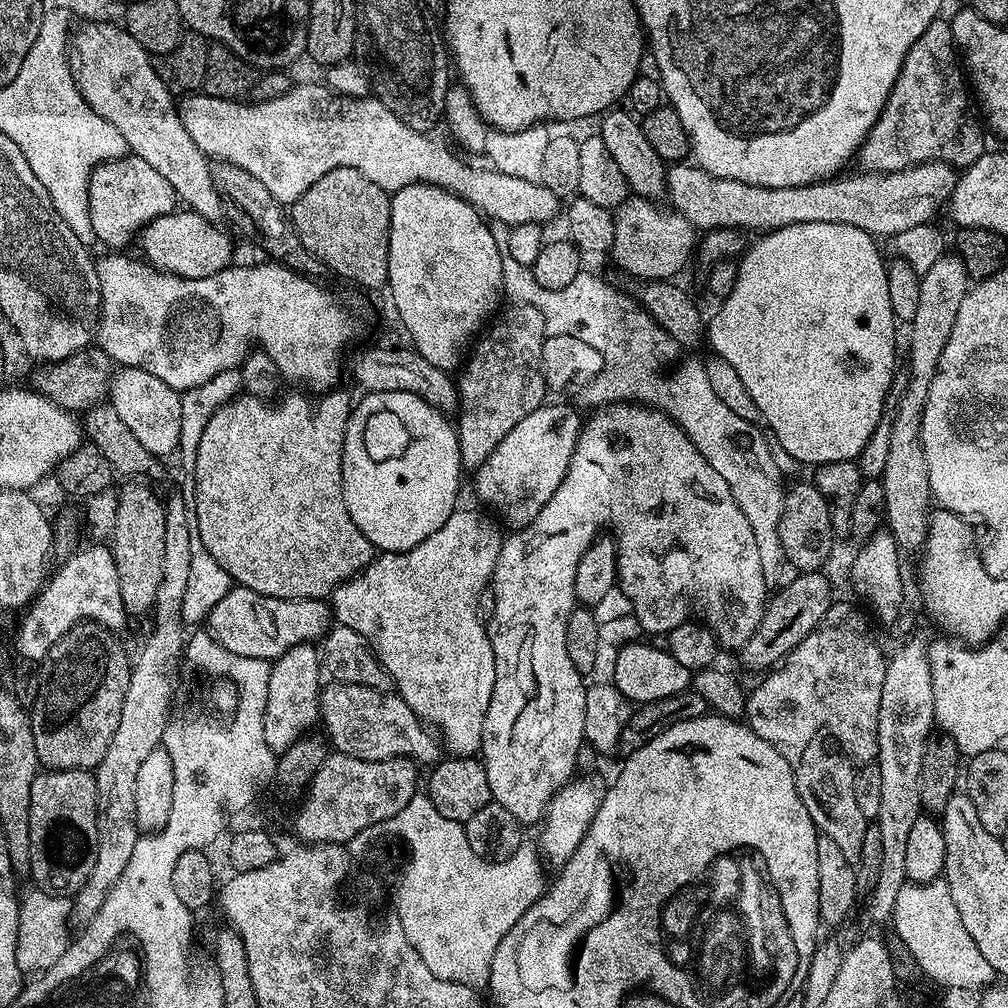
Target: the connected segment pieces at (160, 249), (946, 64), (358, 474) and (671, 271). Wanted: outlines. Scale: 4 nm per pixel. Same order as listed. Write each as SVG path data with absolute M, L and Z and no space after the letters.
M173 210L150 222L138 236L143 259L161 272L182 278L206 278L218 274L233 263L232 240L219 223L202 218L191 210Z
M938 18L930 22L930 26L926 26L922 38L918 38L918 42L914 42L912 49L904 56L902 70L876 124L868 131L859 150L858 160L865 164L865 169L878 172L906 170L916 164L929 164L931 160L939 160L941 164L951 164L953 168L963 170L984 155L984 132L986 133L986 128L978 115L978 108L958 55L952 25L947 19Z
M371 392L362 395L364 397L358 400L358 403L353 407L351 416L348 417L348 429L346 430L346 438L344 439L344 453L342 454L342 494L346 502L346 510L350 510L350 518L354 518L354 526L358 526L358 530L362 530L362 534L372 544L373 549L379 550L381 553L386 552L409 552L414 546L418 546L418 542L422 542L426 538L430 538L430 534L434 534L446 522L446 518L450 518L452 512L457 511L458 503L456 504L456 495L460 492L460 472L462 473L462 465L460 463L460 438L456 434L453 421L448 421L449 418L443 411L436 408L434 405L428 404L420 396L415 396L408 392Z
M633 195L625 204L621 204L614 212L614 242L612 243L611 259L616 259L616 264L624 272L637 276L636 280L671 281L684 268L688 255L694 252L694 229L686 218L682 218L679 212L669 210L667 207L659 208L659 203L645 200L642 196Z

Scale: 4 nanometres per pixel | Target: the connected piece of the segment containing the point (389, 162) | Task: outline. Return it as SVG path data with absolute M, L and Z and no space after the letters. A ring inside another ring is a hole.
M323 82L316 85L297 84L282 94L282 98L248 103L223 100L207 94L188 94L179 101L178 107L190 138L198 142L205 156L213 161L225 160L254 174L254 178L258 178L258 182L262 182L262 186L266 186L266 190L270 190L270 194L274 194L274 198L278 198L285 206L292 205L306 190L310 190L310 186L314 186L322 174L330 174L330 170L339 168L353 168L358 170L358 174L366 174L370 182L378 182L378 186L390 194L411 184L433 184L462 198L489 221L497 220L509 226L520 223L547 225L547 220L555 218L560 204L562 208L561 197L546 190L540 181L526 182L526 178L502 174L491 166L475 168L472 164L466 164L442 141L435 140L435 135L410 130L402 118L386 110L383 102L371 95L343 96Z

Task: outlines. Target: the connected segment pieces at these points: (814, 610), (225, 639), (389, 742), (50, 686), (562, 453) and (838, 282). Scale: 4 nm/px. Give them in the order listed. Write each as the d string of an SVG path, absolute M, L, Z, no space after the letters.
M823 571L801 572L790 586L779 589L769 599L758 622L758 630L754 630L752 637L739 649L741 666L748 672L759 674L775 669L788 653L794 651L818 625L823 624L826 610L833 602L834 593Z
M233 586L226 598L210 610L206 628L232 654L274 662L294 646L323 641L333 624L331 607L324 600L279 600L258 594L253 588Z
M328 682L323 685L320 694L320 714L322 728L324 724L323 731L331 747L347 756L363 760L389 760L404 756L420 766L432 766L441 759L442 744L437 733L416 716L414 710L410 710L398 694L379 692L366 686Z
M86 620L83 624L75 624L58 643L52 646L40 664L40 689L37 700L30 707L30 715L32 717L32 733L34 734L34 750L45 769L74 770L75 768L83 768L95 770L102 762L102 758L106 754L106 746L110 746L110 738L114 738L114 730L118 730L118 718L122 718L122 702L126 702L126 686L130 686L130 674L132 673L130 652L128 656L123 642L116 636L119 635L113 629L104 628L92 620Z
M545 402L538 410L526 414L526 418L522 418L522 422L518 422L518 426L514 426L514 430L510 430L510 434L506 434L506 438L502 438L498 446L494 446L494 454L490 454L490 458L486 458L486 462L475 469L477 498L485 504L483 507L489 513L495 514L505 525L508 523L509 529L524 528L534 522L542 506L546 506L546 502L554 498L554 490L562 486L562 478L566 478L566 470L570 466L570 458L574 454L574 446L582 427L581 413L571 403L568 404Z
M798 222L794 226L782 226L778 230L773 232L763 233L759 237L760 240L756 245L749 247L747 251L739 257L738 260L738 282L734 282L734 290L730 290L730 294L725 300L719 301L716 313L712 316L706 324L706 344L713 348L715 355L724 359L734 366L734 371L742 378L742 383L746 386L747 393L750 394L751 398L754 398L754 403L758 406L760 411L760 420L763 423L768 423L767 431L771 435L778 438L778 442L782 442L782 450L787 456L792 456L795 460L799 460L801 465L808 466L819 466L821 464L829 464L830 462L842 462L843 460L855 460L860 455L862 446L866 446L866 442L870 442L870 438L874 434L874 430L880 425L882 417L885 415L884 412L884 399L888 396L888 391L893 391L894 388L894 377L897 375L898 369L896 369L896 324L898 324L898 317L894 314L892 309L892 285L890 283L890 275L888 273L888 264L884 256L880 253L880 248L877 241L871 236L866 230L858 230L858 226L846 226L845 224L839 224L838 222Z

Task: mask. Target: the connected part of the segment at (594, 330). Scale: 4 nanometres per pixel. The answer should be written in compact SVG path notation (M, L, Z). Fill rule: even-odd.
M510 256L502 258L503 295L509 301L534 306L544 319L547 335L570 334L570 338L582 338L589 346L595 344L632 344L632 308L637 301L631 295L619 292L600 276L591 276L582 270L573 282L562 290L543 289L535 281L531 267L522 265Z

